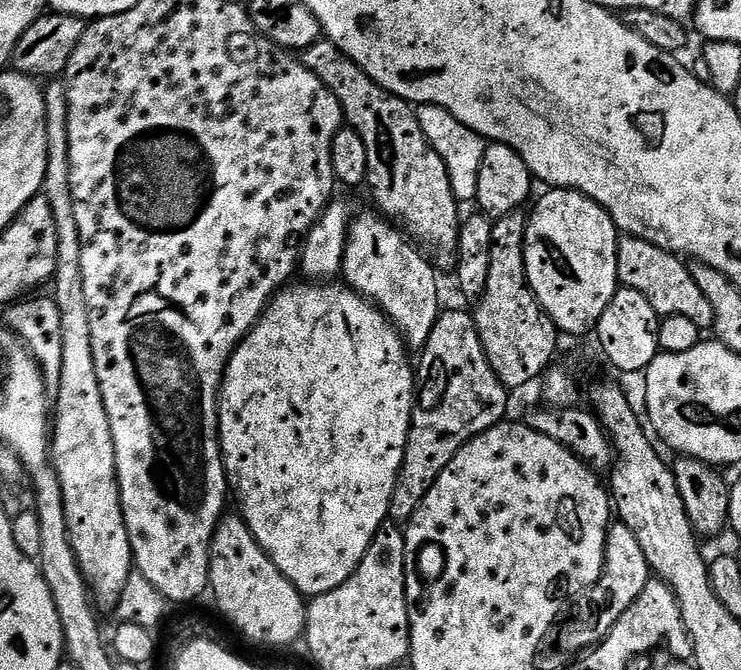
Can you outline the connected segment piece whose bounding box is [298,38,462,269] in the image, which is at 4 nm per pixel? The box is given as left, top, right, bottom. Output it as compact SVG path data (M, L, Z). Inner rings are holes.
M327 38L303 49L298 59L338 98L347 127L353 128L358 138L366 142L366 184L372 187L372 196L377 204L375 207L385 217L403 225L421 245L429 244L434 251L441 252L441 269L451 264L453 267L453 253L460 246L461 205L454 190L450 190L446 162L438 158L426 134L422 134L422 126L418 126L413 105L398 99L393 92L379 88L347 54L338 50L338 46L334 46Z

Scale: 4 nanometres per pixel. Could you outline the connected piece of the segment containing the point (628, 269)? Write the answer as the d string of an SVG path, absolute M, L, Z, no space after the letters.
M624 234L618 239L618 278L623 287L638 290L638 294L642 294L642 298L646 298L650 306L654 306L657 316L690 318L694 326L702 330L711 329L714 310L710 310L706 294L698 290L689 265L681 257L674 256L642 238Z

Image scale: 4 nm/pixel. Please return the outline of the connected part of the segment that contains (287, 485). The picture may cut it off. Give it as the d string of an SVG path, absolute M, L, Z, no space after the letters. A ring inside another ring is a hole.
M303 282L304 284L293 283L291 286L285 287L283 290L277 291L276 295L272 297L268 309L260 315L259 322L248 331L244 341L237 346L234 354L228 360L228 367L224 370L224 379L220 386L220 395L218 397L218 427L220 430L220 454L224 458L224 474L228 478L228 486L231 495L236 495L236 504L238 515L241 520L245 520L248 528L252 531L252 537L256 539L261 550L263 550L268 557L274 562L274 566L278 566L280 573L287 578L290 583L297 588L301 596L311 598L313 596L321 596L330 590L334 590L338 586L342 586L342 582L346 582L346 578L350 578L350 574L354 574L356 567L362 562L362 558L366 554L366 550L370 546L370 542L374 538L374 534L382 527L388 520L388 503L394 494L394 486L396 479L400 473L400 467L404 461L404 451L406 450L406 442L408 441L408 431L412 425L412 404L416 400L416 374L414 371L414 360L410 355L409 349L404 343L403 336L400 331L392 324L392 321L376 307L375 304L364 299L363 296L349 288L343 282Z

